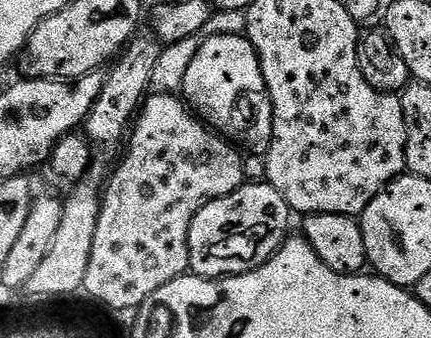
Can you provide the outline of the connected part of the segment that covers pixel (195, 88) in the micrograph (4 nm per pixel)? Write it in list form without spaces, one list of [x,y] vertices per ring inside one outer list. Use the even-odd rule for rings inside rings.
[[[240,34],[211,35],[200,43],[195,58],[188,65],[180,93],[190,110],[222,138],[244,148],[246,151],[266,155],[273,139],[273,105],[263,80],[259,56],[248,37]]]

